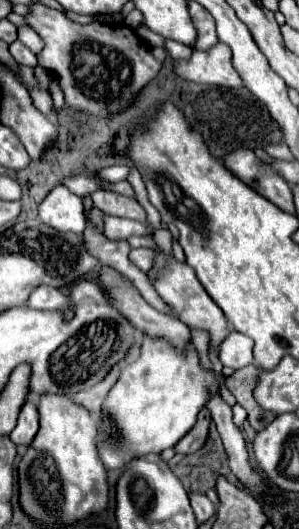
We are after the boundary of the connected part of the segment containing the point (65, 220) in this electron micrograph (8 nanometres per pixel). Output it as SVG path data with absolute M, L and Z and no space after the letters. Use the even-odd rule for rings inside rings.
M55 186L47 198L39 204L39 218L47 226L61 232L81 234L85 230L83 202L65 186Z

